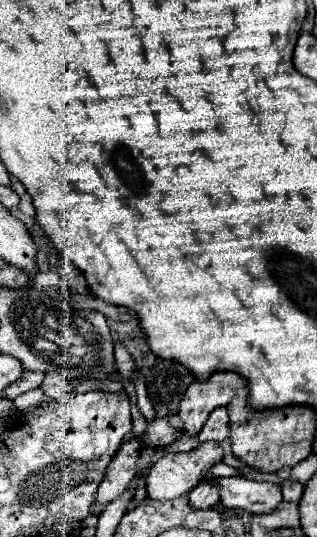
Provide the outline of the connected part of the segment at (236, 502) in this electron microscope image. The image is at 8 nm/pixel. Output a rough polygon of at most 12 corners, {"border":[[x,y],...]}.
{"border":[[220,478],[226,508],[270,514],[284,498],[278,484]]}

